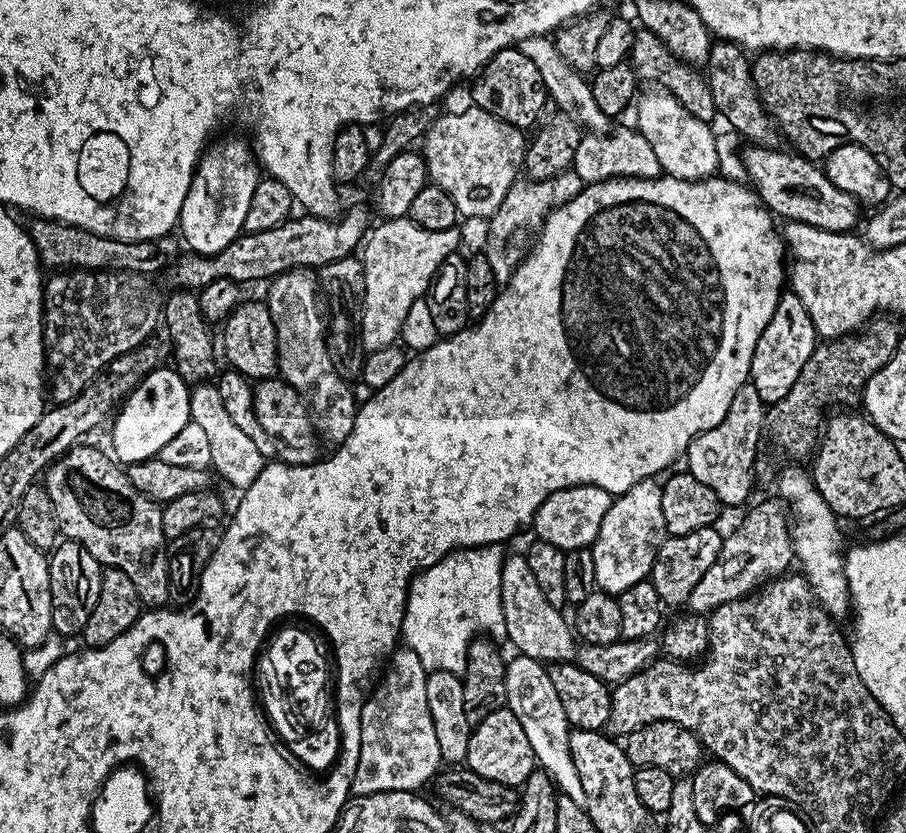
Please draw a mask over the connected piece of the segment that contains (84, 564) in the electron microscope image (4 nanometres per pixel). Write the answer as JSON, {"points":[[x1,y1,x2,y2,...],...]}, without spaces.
{"points":[[61,539,52,548,48,561,51,586,51,622,53,631,65,638,81,635,90,620,90,613,98,602,101,590,100,573,102,565,78,542]]}

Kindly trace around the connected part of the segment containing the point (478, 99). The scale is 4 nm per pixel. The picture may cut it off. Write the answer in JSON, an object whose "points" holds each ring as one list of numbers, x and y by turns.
{"points":[[516,46,504,48,494,54,494,58,490,58,490,62,484,65,476,82,472,88,471,100,475,107,486,110,499,120,513,124,521,130,528,130,528,127,531,129,541,119,540,111,544,108,544,102,546,103,542,75,538,72,538,67,534,66,534,62,526,58]]}

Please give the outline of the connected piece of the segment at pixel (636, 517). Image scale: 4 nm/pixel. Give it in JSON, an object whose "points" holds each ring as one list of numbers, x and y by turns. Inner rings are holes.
{"points":[[656,478,643,480,615,497,602,518,602,530,591,544,594,578,599,591,619,597,638,582,652,575,654,558,666,539,666,518,662,518,662,485]]}

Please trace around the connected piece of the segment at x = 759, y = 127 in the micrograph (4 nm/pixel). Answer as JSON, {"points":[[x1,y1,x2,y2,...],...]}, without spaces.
{"points":[[731,42,713,43,708,52,706,65,706,79,710,86,710,98,714,98,719,119,725,120,740,136,746,136,748,141,753,142,761,148,780,148,782,137,775,120,770,113,764,109,760,101,758,90,754,86,752,77,752,65,745,49]]}

